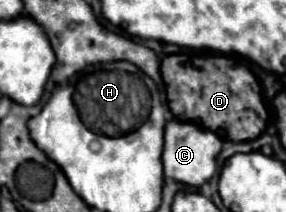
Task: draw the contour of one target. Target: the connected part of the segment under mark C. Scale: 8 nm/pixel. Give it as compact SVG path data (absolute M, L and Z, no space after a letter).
M168 121L166 123L166 131L164 131L164 153L162 153L162 161L164 161L164 175L192 185L192 187L200 187L202 183L206 183L218 169L216 165L216 157L222 149L222 141L216 137L216 133L202 129L194 123L184 123L184 121Z

